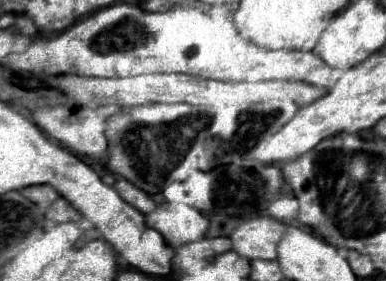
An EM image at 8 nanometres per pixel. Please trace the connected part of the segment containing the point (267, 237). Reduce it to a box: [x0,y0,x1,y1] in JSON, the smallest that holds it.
[229,215,285,261]

